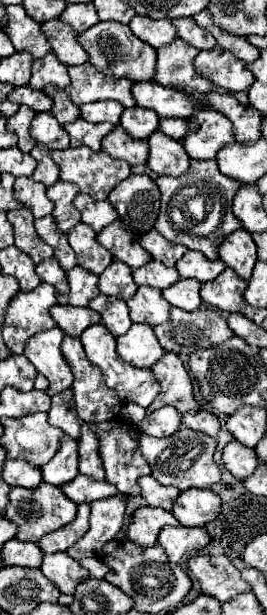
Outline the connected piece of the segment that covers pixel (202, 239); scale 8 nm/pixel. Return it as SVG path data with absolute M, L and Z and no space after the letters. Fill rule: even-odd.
M191 159L191 167L183 175L179 175L179 177L161 175L161 177L157 177L157 185L159 185L159 191L161 191L161 211L159 211L159 219L155 223L155 229L167 241L171 241L171 243L181 243L187 249L201 251L211 261L219 259L217 249L223 243L223 239L229 233L241 229L239 219L231 211L233 195L237 193L237 189L241 187L241 183L235 181L235 179L227 179L219 171L219 167L217 167L217 163L213 159L211 161ZM197 203L199 203L199 207L195 207ZM211 211L219 213L219 225L217 225L217 229L213 233L207 233L207 235L197 235L195 227L201 225Z

